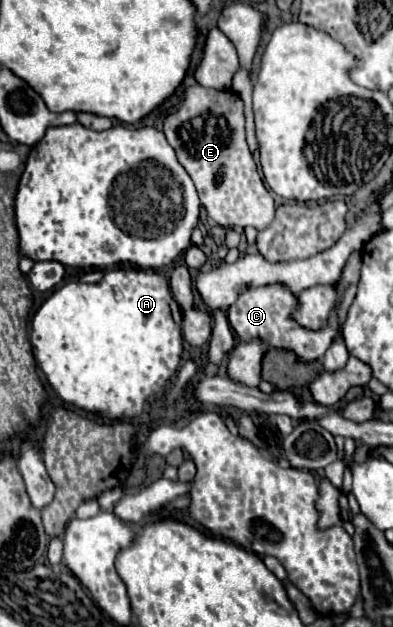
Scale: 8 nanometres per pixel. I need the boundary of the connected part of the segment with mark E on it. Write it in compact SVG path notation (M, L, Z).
M193 85L185 91L181 107L167 115L163 133L175 149L179 163L195 183L201 207L223 227L255 227L263 229L271 223L275 205L269 189L265 189L257 165L245 141L243 101L233 89L207 89Z

